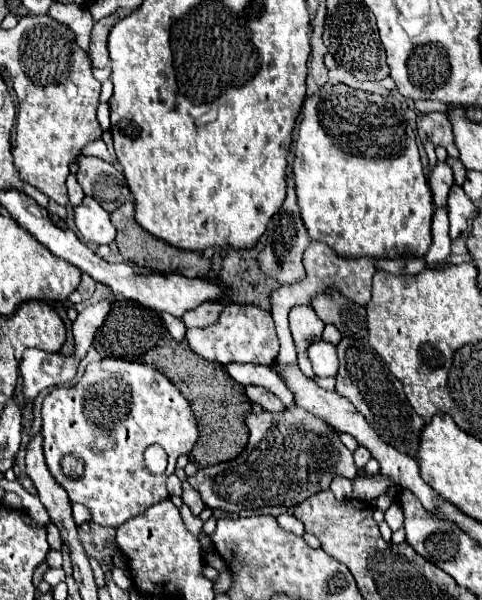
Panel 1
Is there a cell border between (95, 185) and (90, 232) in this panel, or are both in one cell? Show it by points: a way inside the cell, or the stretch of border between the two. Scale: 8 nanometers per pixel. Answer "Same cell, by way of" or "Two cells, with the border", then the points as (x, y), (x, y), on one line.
Two cells, with the border (85, 196), (94, 197), (111, 214)

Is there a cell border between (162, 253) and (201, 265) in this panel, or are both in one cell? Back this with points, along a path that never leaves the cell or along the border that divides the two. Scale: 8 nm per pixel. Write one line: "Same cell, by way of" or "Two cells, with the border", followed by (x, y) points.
Same cell, by way of (182, 256)

